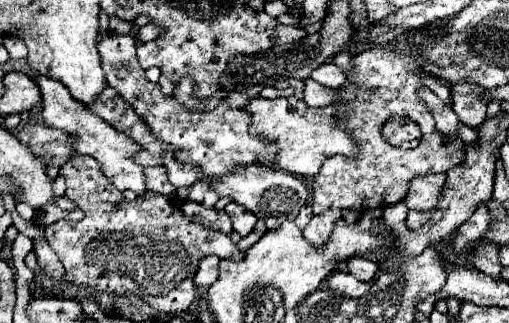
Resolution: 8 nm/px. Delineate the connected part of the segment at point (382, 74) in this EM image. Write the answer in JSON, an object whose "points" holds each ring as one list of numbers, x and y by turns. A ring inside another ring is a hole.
{"points":[[373,46,361,54,355,54,351,66,351,78,347,78,337,90,337,100,333,106,347,106,347,110,339,110,339,122,343,122,343,126,351,130,355,142,359,142,359,154,355,158,333,156,323,162,313,180,313,214,323,214,329,208,355,208,359,212,369,212,375,208,393,206,407,196,411,178,447,172,463,164,463,142,455,142,439,134,431,114,419,100,417,90,423,86,423,78,419,74,427,72,413,62,411,54,401,58,391,46],[391,116,407,116,421,128,423,138,417,148,403,150,385,142,381,136,381,126]]}

